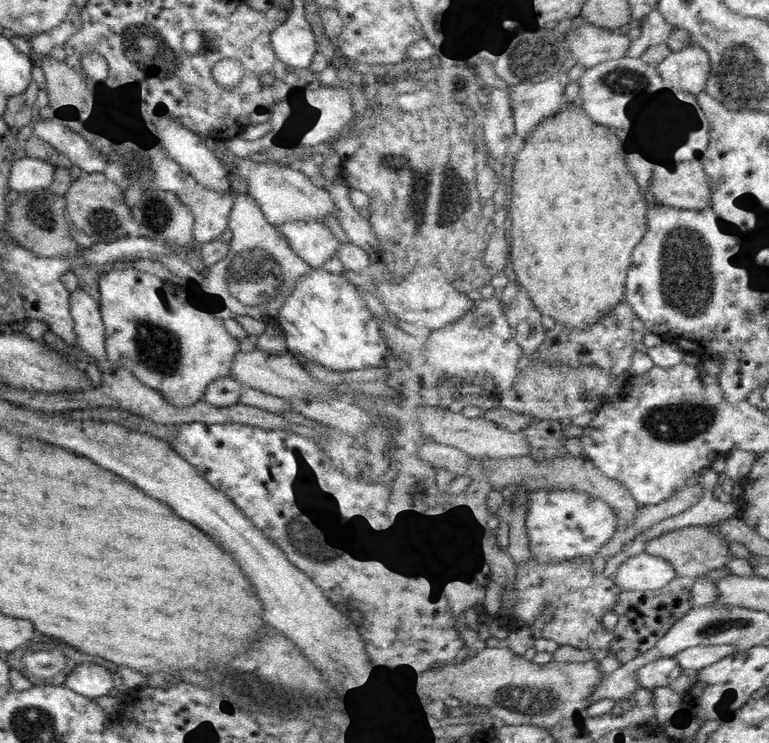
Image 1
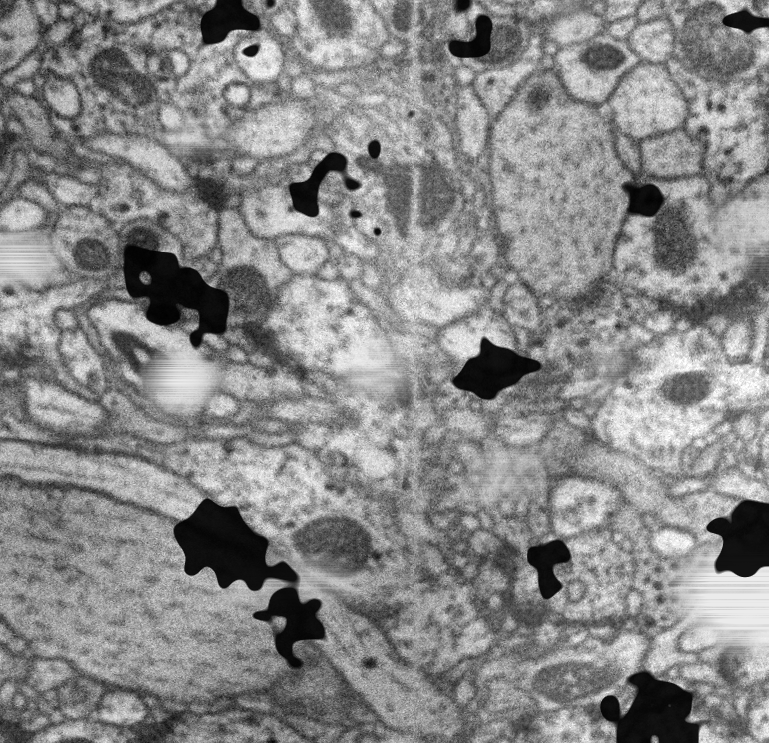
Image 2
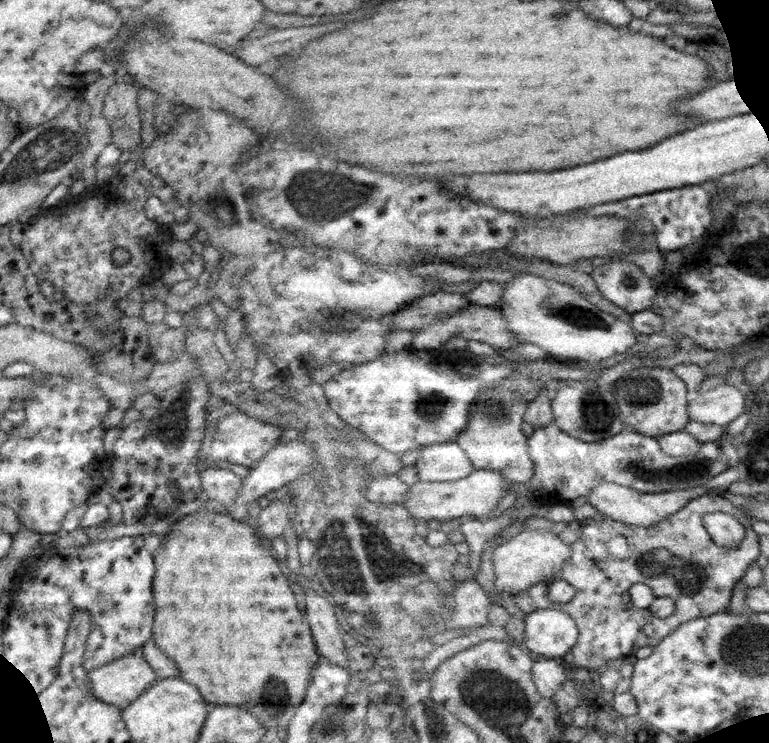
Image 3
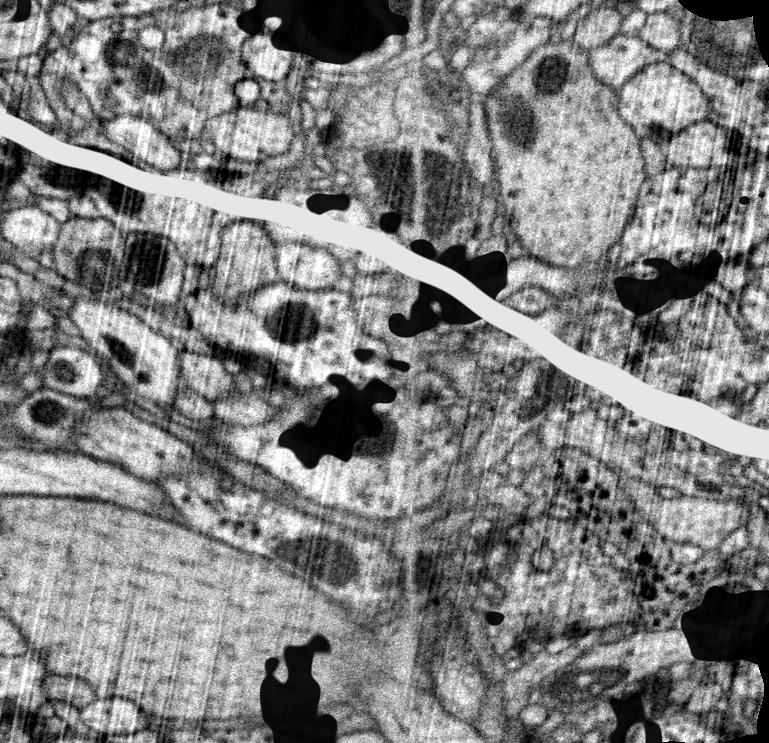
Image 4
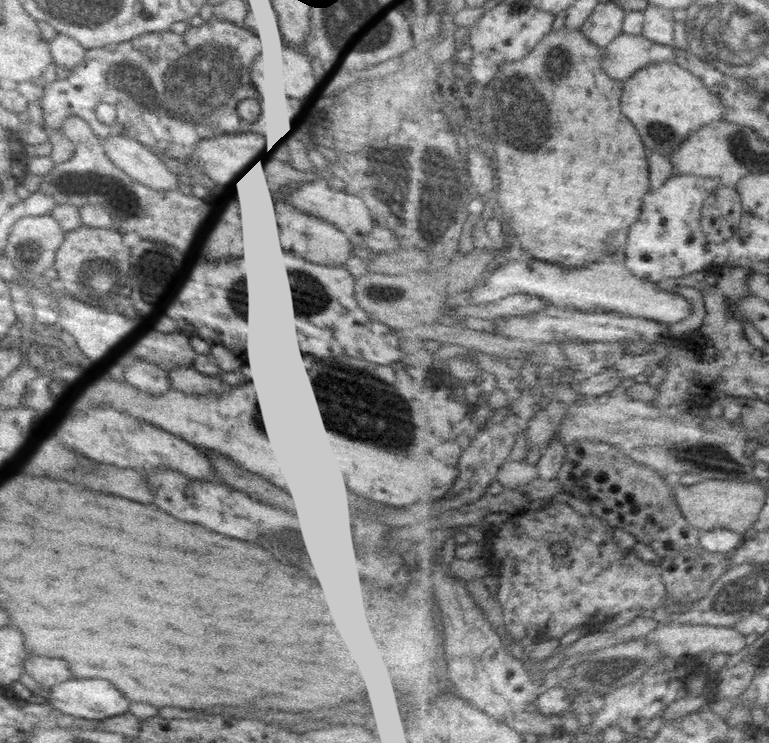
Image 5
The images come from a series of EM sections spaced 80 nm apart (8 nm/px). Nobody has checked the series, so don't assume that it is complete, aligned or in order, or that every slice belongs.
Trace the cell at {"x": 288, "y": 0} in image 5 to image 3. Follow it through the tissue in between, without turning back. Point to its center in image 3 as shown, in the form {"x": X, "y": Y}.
{"x": 547, "y": 674}

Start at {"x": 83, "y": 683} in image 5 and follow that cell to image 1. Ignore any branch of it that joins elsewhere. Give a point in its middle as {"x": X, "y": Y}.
{"x": 89, "y": 681}

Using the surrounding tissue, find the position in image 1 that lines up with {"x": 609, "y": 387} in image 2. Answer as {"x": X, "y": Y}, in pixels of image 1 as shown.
{"x": 606, "y": 411}

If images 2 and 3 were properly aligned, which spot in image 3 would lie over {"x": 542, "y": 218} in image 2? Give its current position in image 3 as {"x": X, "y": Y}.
{"x": 233, "y": 576}

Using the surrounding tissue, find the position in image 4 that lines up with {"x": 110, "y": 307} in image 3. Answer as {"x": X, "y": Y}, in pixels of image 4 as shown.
{"x": 568, "y": 515}

